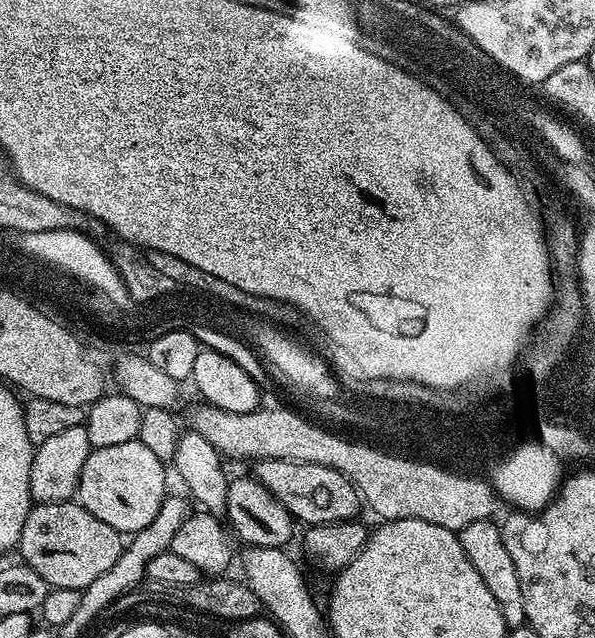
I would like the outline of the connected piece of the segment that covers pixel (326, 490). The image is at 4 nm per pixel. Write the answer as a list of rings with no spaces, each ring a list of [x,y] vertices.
[[[259,460],[253,468],[252,472],[256,479],[290,511],[295,521],[303,520],[303,525],[335,524],[353,520],[359,515],[358,490],[348,477],[340,474],[340,470],[291,460]]]

